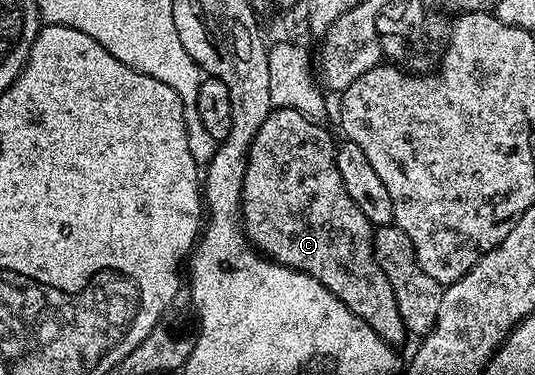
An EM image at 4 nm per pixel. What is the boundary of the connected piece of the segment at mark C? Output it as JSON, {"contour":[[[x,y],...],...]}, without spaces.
{"contour":[[[280,107],[272,110],[266,121],[262,121],[262,129],[254,133],[254,141],[248,146],[242,177],[240,221],[244,234],[249,244],[273,263],[306,273],[330,289],[330,293],[334,293],[342,305],[362,317],[362,321],[366,321],[374,333],[392,345],[395,339],[405,338],[406,335],[404,322],[394,301],[394,289],[390,289],[390,281],[386,281],[386,273],[382,273],[372,251],[373,225],[362,209],[354,205],[350,193],[346,193],[346,185],[342,185],[342,173],[338,173],[336,164],[337,144],[332,143],[331,133],[323,126],[323,122],[301,115],[292,108]]]}

